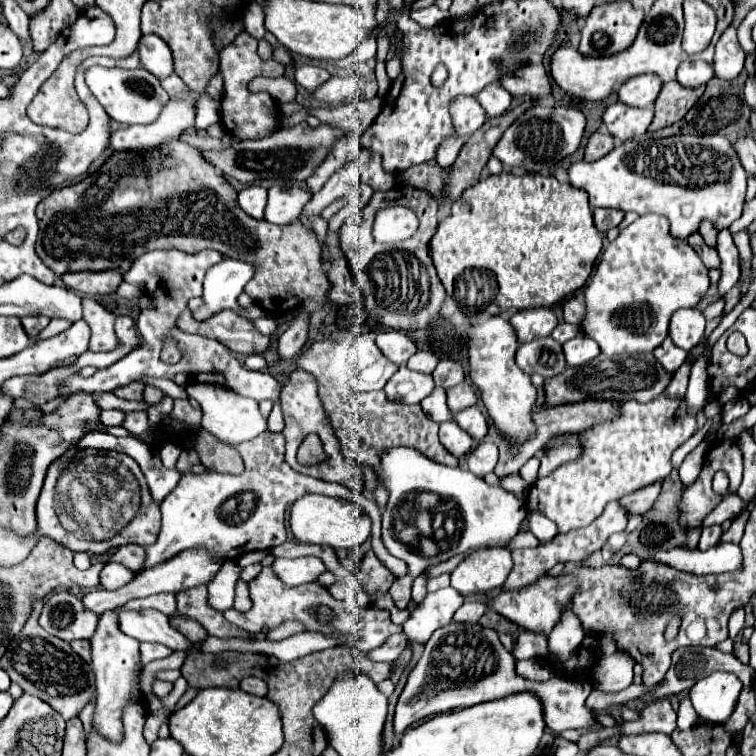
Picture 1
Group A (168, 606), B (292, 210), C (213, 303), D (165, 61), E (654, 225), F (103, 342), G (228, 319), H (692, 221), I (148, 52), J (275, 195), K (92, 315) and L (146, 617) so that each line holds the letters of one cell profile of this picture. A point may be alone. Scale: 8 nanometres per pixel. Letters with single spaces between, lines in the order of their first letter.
A
B J
C
D I
E
F K
G
H
L

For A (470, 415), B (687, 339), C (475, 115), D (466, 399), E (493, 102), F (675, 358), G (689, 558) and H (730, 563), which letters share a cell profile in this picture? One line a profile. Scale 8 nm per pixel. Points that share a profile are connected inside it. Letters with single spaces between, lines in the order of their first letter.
A
B
C
D
E
F
G H

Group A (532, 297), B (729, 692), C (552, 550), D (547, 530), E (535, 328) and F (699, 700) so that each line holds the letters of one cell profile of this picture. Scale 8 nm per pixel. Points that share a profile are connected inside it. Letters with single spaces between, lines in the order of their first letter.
A
B F
C
D
E

